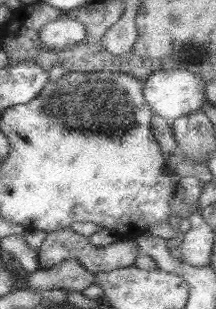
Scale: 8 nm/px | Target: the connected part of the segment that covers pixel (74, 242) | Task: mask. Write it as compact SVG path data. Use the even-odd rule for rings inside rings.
M69 228L48 233L36 253L38 270L50 269L53 265L58 265L66 259L76 259L84 269L88 270L88 273L96 274L132 266L139 251L132 238L121 237L108 245L96 247L90 244L86 237L77 235Z

